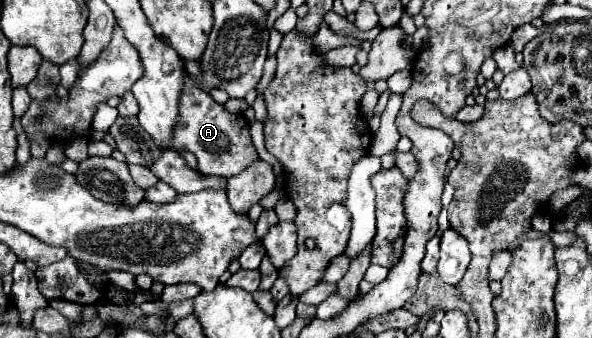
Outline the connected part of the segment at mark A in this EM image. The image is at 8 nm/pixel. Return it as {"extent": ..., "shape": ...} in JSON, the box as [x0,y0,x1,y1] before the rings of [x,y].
{"extent":[169,73,259,177],"shape":[[[187,73],[183,77],[179,115],[173,127],[173,139],[169,147],[173,151],[185,149],[193,153],[197,157],[197,171],[201,175],[233,177],[235,173],[241,173],[241,169],[251,165],[251,161],[259,159],[249,135],[247,119],[243,115],[233,115],[223,105],[215,103],[211,95],[199,89]]]}

